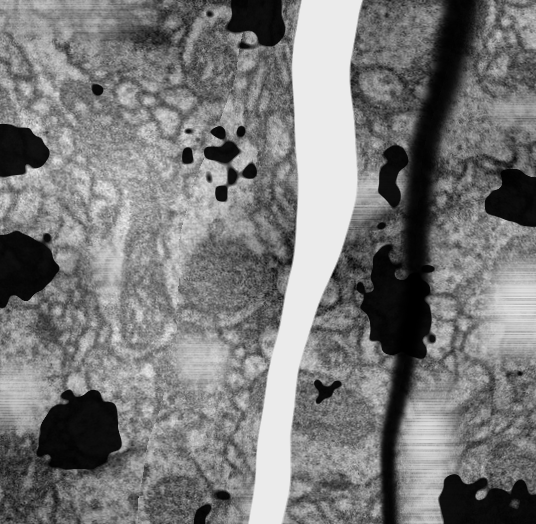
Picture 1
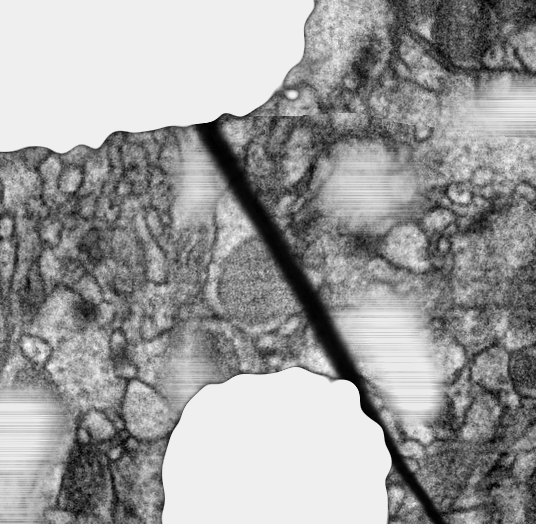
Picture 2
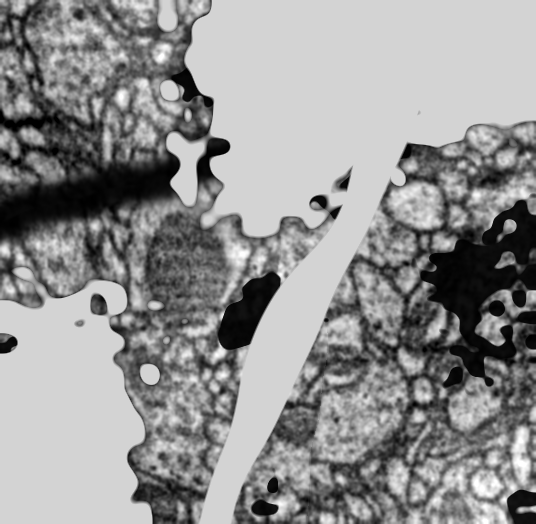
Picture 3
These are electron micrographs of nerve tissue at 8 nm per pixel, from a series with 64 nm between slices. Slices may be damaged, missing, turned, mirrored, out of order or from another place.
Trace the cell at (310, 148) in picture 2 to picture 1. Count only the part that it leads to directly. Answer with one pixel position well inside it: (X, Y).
(278, 141)

